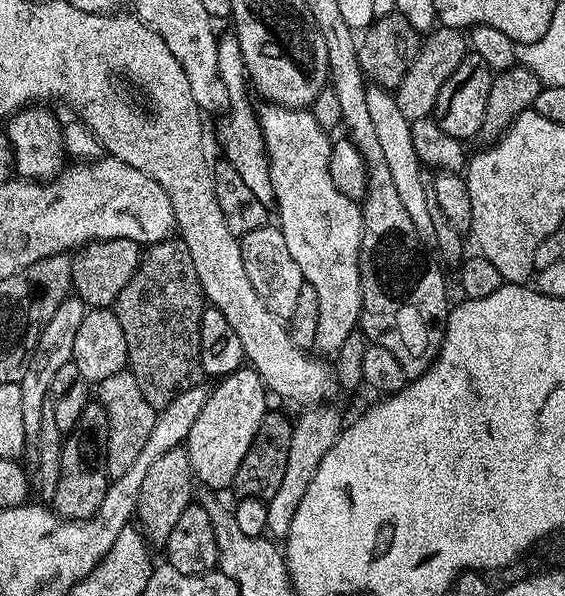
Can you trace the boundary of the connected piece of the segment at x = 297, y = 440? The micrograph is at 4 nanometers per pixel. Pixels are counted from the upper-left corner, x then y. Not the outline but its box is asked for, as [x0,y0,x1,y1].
[266,405,342,540]

